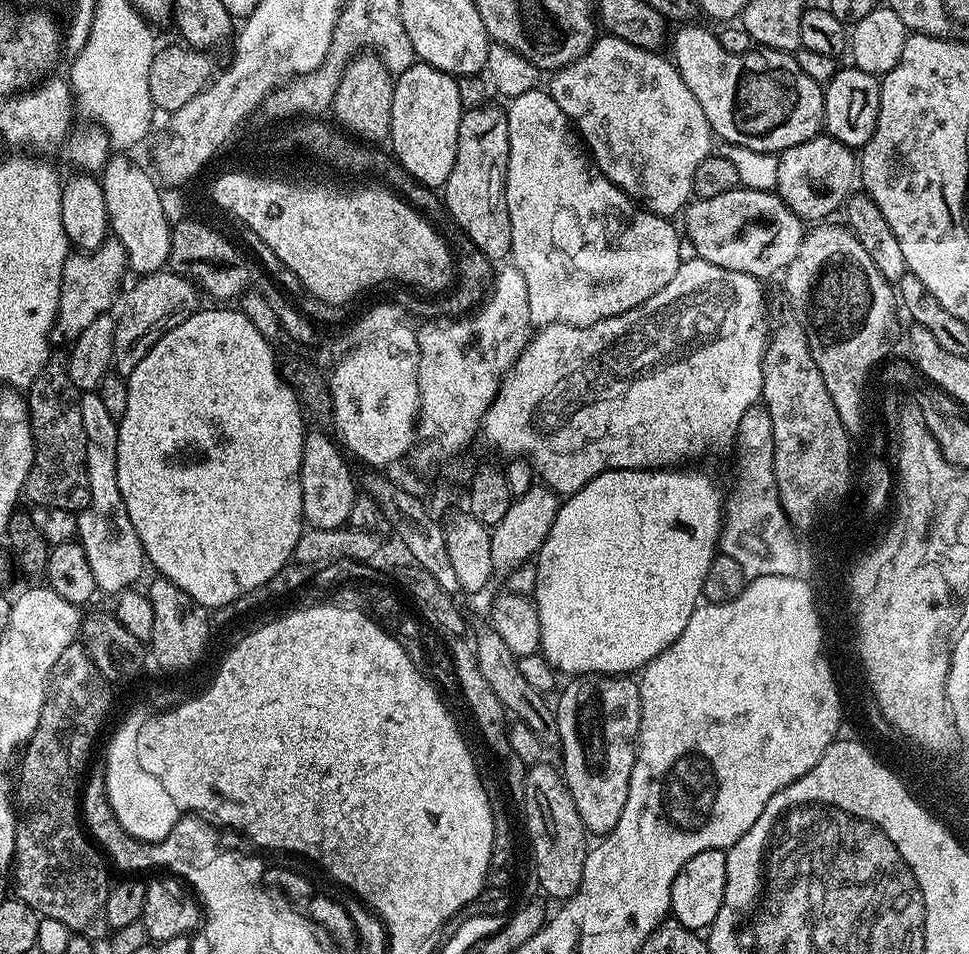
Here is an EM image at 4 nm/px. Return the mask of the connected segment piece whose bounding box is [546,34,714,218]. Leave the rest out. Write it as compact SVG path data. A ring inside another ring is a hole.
M604 34L594 40L590 48L582 54L582 58L578 58L559 71L553 71L550 76L552 81L546 85L546 91L549 96L554 98L554 102L558 102L562 114L566 114L566 118L578 133L585 149L596 161L602 174L606 174L606 178L610 178L610 182L614 182L614 186L618 186L627 196L632 197L637 204L647 208L649 212L665 218L676 218L683 213L693 199L694 170L698 170L698 166L713 151L714 133L712 127L706 122L706 114L702 114L702 106L698 106L698 98L694 98L694 94L690 94L690 86L686 86L686 82L682 82L680 72L676 69L675 64L668 58L664 57L663 60L660 55L659 51L639 48L617 36Z

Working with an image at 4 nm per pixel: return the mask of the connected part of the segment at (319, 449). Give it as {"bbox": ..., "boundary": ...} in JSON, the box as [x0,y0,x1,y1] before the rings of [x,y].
{"bbox":[300,431,358,530],"boundary":[[[312,431],[305,435],[300,467],[304,519],[311,527],[322,530],[345,527],[358,495],[357,481],[356,484],[352,481],[352,472],[348,469],[349,457],[342,451],[341,445],[331,435],[329,436],[324,432]]]}

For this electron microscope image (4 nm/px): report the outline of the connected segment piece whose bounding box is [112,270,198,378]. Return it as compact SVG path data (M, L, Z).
M161 270L151 272L148 276L140 276L137 284L127 292L123 297L124 309L118 312L116 316L116 329L114 330L114 350L112 351L112 368L117 376L126 378L134 370L134 366L138 366L138 362L142 362L142 358L146 358L146 354L152 349L158 341L165 336L170 330L174 330L174 326L178 326L182 322L186 322L186 318L190 318L198 310L196 304L196 296L198 297L198 289L191 280L187 280L184 276L179 276L171 270Z

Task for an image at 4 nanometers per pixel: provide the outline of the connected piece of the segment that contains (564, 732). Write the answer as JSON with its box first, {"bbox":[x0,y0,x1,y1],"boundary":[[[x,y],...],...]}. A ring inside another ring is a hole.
{"bbox":[554,674,640,838],"boundary":[[[580,674],[572,680],[564,688],[564,693],[560,696],[560,701],[555,701],[554,711],[556,714],[556,735],[558,737],[558,745],[564,751],[564,768],[562,767],[562,775],[565,784],[568,786],[568,793],[574,798],[578,814],[582,818],[585,829],[593,837],[603,838],[614,830],[614,826],[618,826],[618,818],[622,818],[622,809],[626,807],[626,798],[630,794],[630,778],[634,770],[634,762],[636,761],[636,749],[640,739],[640,685],[631,675],[628,674]]]}

